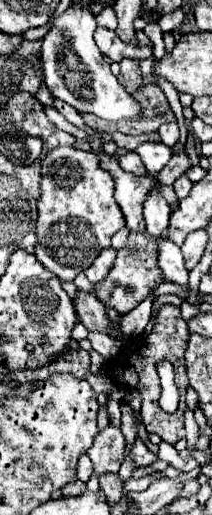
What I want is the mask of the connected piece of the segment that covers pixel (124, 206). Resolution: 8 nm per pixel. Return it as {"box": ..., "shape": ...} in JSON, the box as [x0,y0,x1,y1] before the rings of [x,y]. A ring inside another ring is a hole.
{"box":[100,155,154,231],"shape":[[[100,155],[100,165],[114,177],[116,183],[116,201],[124,213],[126,227],[130,231],[146,231],[146,221],[142,219],[142,205],[146,197],[150,195],[150,189],[154,187],[154,177],[148,175],[134,175],[126,173],[118,167],[118,157]]]}

